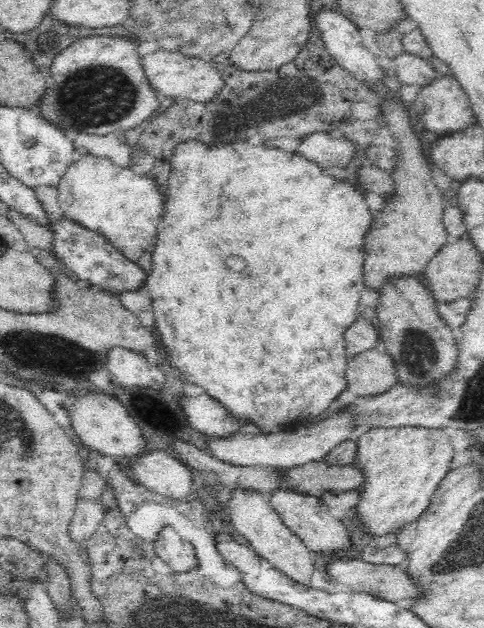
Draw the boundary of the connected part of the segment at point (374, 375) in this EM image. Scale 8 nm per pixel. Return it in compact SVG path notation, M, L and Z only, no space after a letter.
M382 347L367 349L350 357L346 380L346 390L361 396L383 393L399 382L395 362Z

